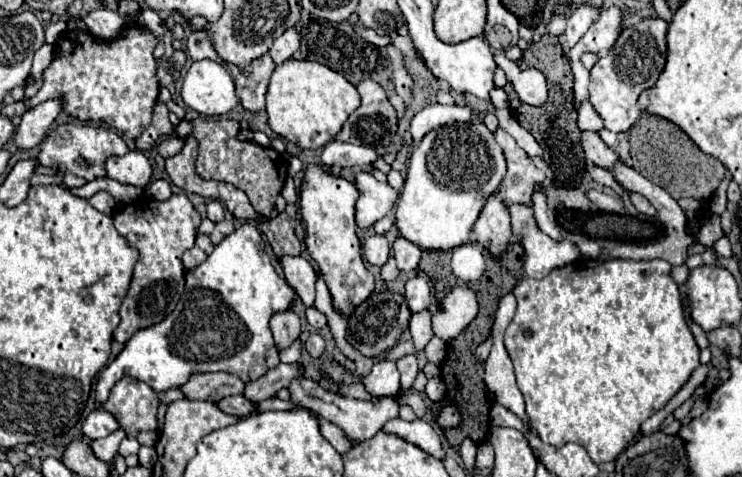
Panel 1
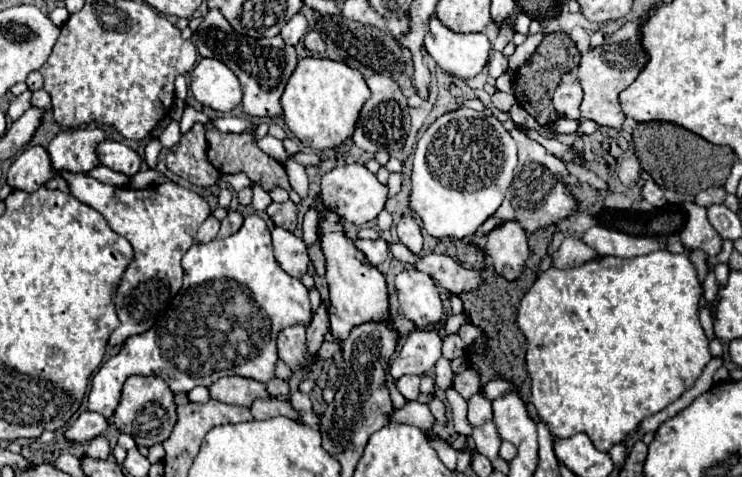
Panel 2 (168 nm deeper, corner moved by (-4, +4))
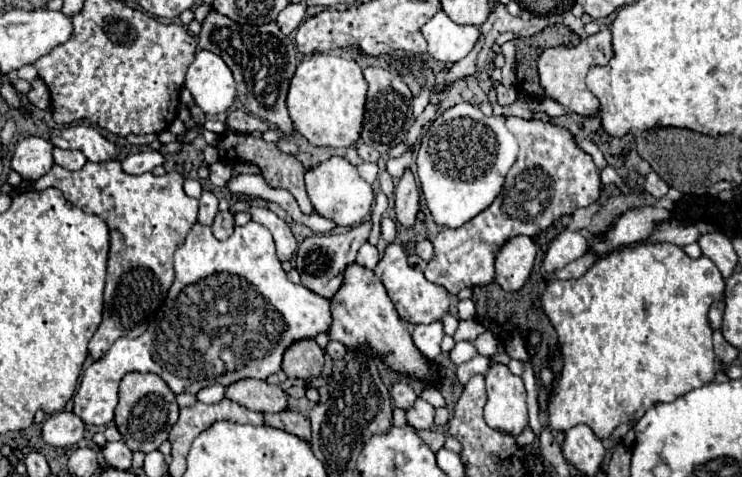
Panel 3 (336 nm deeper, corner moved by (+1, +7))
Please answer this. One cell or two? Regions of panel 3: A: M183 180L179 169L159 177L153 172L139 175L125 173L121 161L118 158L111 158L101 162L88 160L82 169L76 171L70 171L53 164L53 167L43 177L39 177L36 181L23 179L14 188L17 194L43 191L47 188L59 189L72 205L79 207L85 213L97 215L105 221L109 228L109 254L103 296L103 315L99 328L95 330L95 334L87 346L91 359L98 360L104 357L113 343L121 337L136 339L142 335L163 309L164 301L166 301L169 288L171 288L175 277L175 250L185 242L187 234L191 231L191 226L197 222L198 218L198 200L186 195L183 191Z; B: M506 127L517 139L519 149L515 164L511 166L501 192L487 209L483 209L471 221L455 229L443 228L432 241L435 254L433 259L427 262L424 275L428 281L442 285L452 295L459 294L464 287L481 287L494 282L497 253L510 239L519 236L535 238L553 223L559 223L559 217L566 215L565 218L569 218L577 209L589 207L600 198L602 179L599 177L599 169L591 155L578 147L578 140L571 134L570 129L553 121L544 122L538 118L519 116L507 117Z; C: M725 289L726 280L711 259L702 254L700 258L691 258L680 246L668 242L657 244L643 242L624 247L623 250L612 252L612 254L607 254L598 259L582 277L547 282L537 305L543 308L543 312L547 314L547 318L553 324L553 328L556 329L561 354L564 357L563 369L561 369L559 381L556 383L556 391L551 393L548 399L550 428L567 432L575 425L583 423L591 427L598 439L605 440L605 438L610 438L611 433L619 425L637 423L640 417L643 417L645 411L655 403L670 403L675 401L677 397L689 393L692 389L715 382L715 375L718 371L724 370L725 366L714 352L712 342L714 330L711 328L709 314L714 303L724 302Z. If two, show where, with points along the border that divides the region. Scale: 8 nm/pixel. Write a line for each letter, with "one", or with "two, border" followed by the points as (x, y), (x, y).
A: one
B: one
C: one

